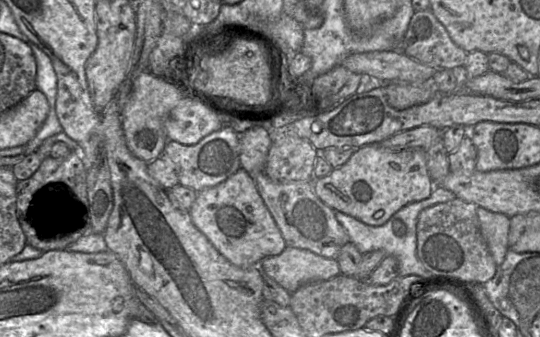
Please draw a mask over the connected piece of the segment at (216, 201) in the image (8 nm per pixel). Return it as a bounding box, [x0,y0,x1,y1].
[189,168,287,267]

